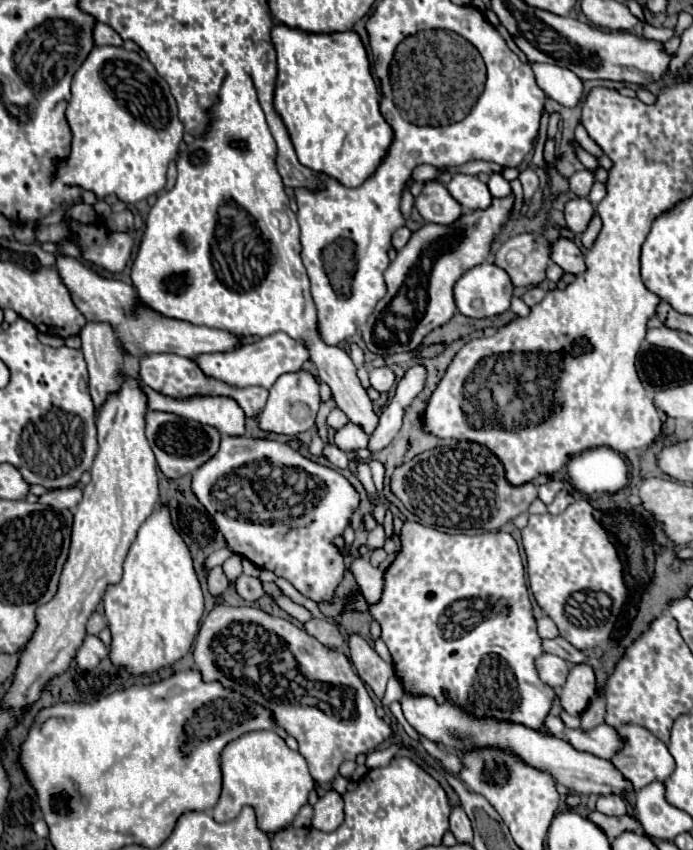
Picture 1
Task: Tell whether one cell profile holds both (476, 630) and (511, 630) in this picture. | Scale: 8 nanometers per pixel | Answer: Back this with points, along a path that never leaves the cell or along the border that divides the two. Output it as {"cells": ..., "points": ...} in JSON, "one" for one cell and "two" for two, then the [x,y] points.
{"cells":"one","points":[[494,627]]}

